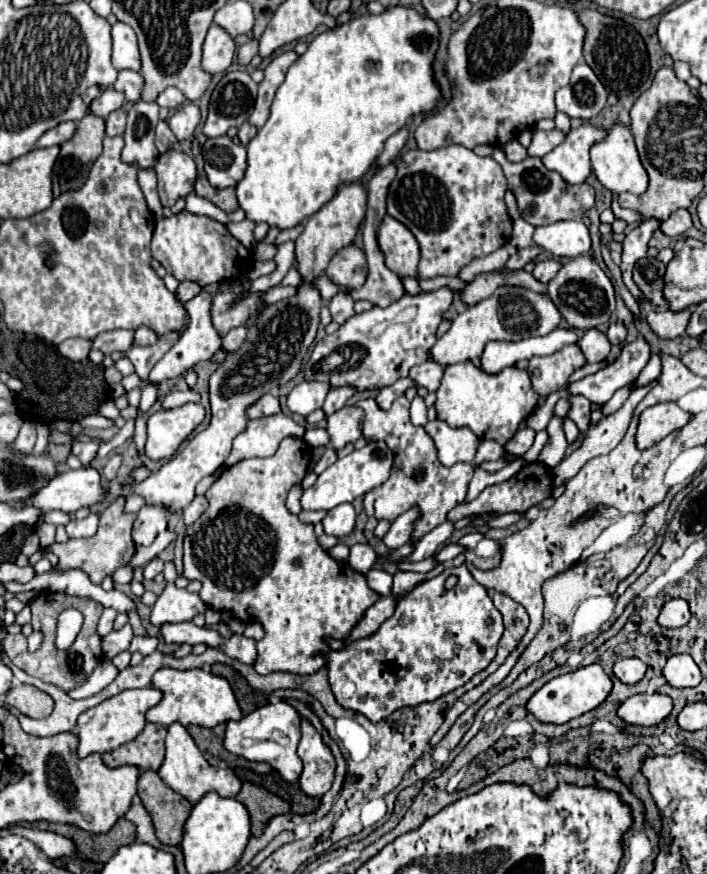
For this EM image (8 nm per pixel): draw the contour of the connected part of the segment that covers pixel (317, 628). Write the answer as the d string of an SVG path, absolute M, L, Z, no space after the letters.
M284 438L274 456L248 458L226 468L208 488L208 500L196 496L184 510L184 524L192 524L184 536L184 576L202 582L198 594L212 610L228 612L244 624L262 624L264 638L256 644L258 658L254 662L258 674L270 674L276 670L292 674L318 672L326 666L326 652L330 652L326 638L346 638L354 630L354 624L362 620L366 608L370 608L380 596L368 586L364 574L356 572L346 562L334 560L320 548L312 524L300 522L298 516L286 508L288 490L306 476L310 450L312 448L302 438Z

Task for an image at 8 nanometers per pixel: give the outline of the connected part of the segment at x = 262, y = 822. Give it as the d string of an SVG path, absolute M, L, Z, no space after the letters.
M250 782L242 784L242 790L236 796L236 800L242 802L248 808L248 812L250 812L252 836L260 836L264 832L266 824L274 816L290 812L290 804L288 802L284 802L282 798L274 796L272 792L260 788L256 784L250 784Z

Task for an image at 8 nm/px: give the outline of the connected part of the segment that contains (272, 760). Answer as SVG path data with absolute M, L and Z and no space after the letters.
M284 700L266 704L238 722L228 722L224 736L224 746L228 752L244 756L246 760L268 762L282 776L284 782L296 782L298 776L302 774L302 760L296 752L298 742L300 742L300 714Z

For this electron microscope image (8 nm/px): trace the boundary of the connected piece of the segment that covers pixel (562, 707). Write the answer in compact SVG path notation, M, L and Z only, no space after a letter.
M590 664L584 666L580 670L562 674L550 682L546 682L530 700L528 700L528 712L536 716L536 720L546 722L546 724L566 724L572 718L578 718L594 708L598 708L606 696L612 690L612 682L606 676L606 672L602 670L600 664Z

